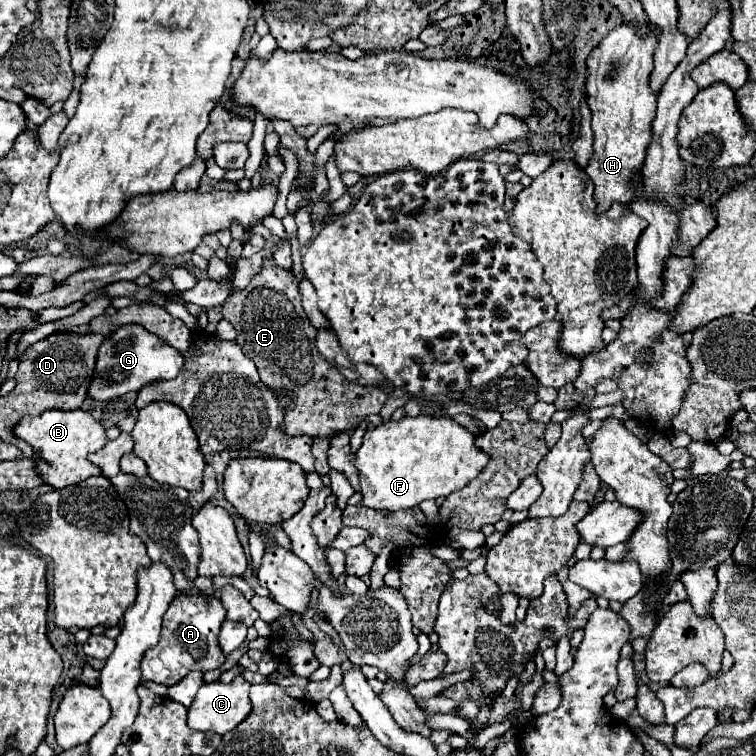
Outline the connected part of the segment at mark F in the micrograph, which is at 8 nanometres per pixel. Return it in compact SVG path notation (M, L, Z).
M402 418L368 430L356 452L362 504L376 510L414 508L424 500L448 496L466 486L488 464L488 454L474 446L474 436L450 418Z

